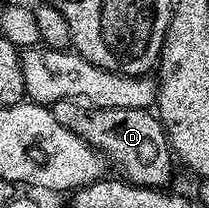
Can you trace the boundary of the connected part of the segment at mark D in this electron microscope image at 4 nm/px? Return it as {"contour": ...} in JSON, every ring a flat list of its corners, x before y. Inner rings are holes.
{"contour":[[59,101,56,105,50,106,50,111,53,119,57,119,57,123,61,123,69,131,73,131,81,139,85,139,93,148,98,149,110,164,112,161,116,171,119,172,116,174,128,184,150,189,170,186,173,154,167,143,167,134,163,123,151,109,88,109,81,107,78,101]]}

